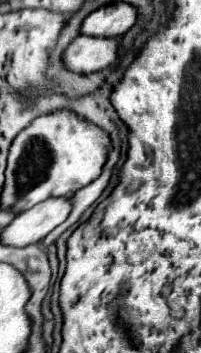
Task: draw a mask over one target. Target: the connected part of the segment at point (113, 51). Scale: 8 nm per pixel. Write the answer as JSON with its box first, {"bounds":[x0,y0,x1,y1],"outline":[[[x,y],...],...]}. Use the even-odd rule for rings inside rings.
{"bounds":[64,36,120,74],"outline":[[[78,36],[64,52],[64,64],[78,74],[90,74],[108,68],[116,62],[120,38]]]}

